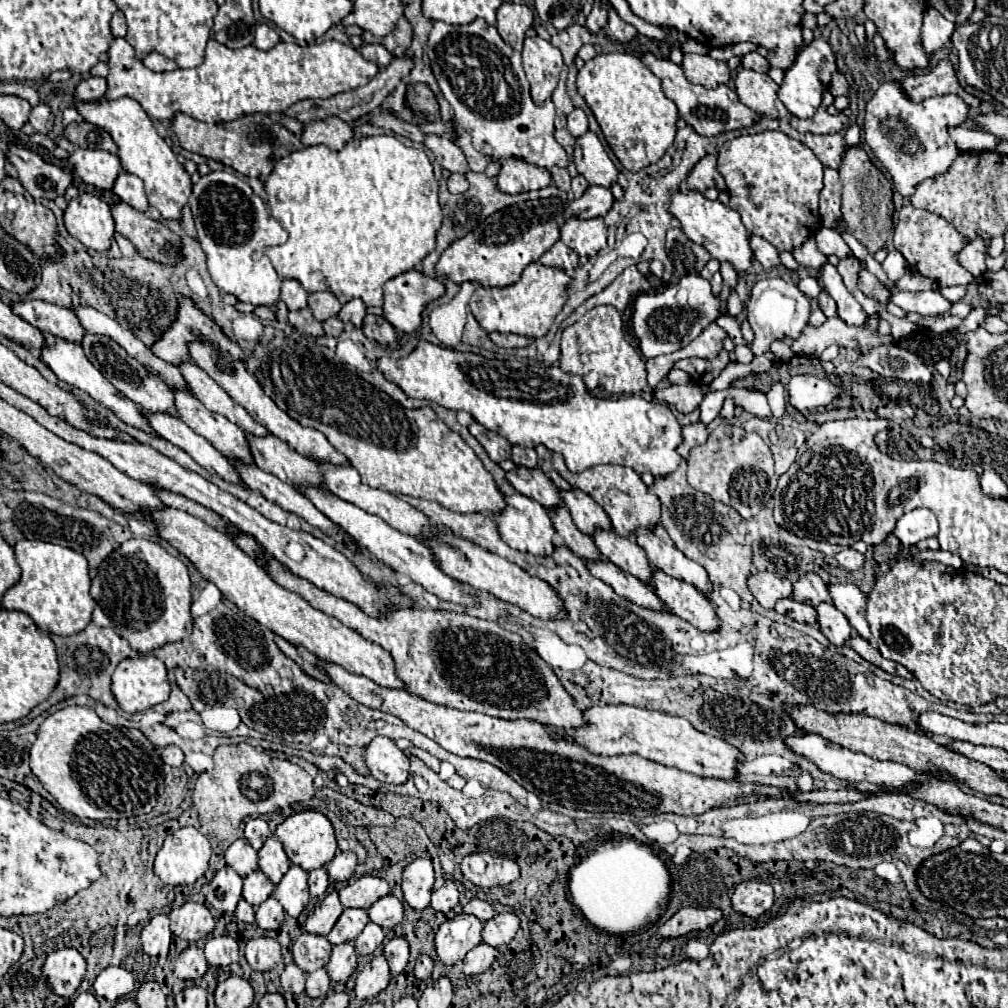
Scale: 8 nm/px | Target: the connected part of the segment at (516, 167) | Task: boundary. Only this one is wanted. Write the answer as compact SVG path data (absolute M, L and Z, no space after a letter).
M507 159L501 163L497 175L497 189L509 195L523 191L543 189L551 183L551 175L543 167L533 167L531 163L521 163L521 159Z

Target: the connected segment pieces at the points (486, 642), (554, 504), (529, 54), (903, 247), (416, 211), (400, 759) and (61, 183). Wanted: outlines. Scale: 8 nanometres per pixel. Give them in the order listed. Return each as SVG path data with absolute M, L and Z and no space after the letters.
M157 487L153 489L167 507L185 511L205 521L213 529L225 533L249 557L261 555L265 559L271 579L277 585L297 593L311 607L339 619L345 627L357 631L367 641L377 643L385 651L389 651L395 663L397 677L401 679L407 693L423 697L435 705L479 711L501 719L531 719L553 729L569 731L569 727L581 727L581 723L585 723L585 719L581 719L581 709L573 703L573 697L561 687L553 669L535 653L535 649L531 649L521 639L521 635L505 631L497 623L455 611L391 607L389 611L381 611L381 617L371 617L355 603L339 599L337 595L315 587L307 579L293 575L281 561L265 553L265 549L255 541L253 535L243 533L237 525L229 523L215 511L173 491Z
M517 467L515 471L507 473L509 483L525 497L535 499L545 509L557 509L561 505L559 489L551 483L551 479L543 471L529 471L527 467Z
M527 37L521 57L527 81L531 83L531 97L537 105L543 105L557 87L559 71L563 69L561 51L541 37Z
M907 203L899 213L899 223L895 227L893 243L895 243L895 249L903 253L903 257L915 271L933 279L941 287L967 285L973 281L973 275L967 269L963 269L955 259L957 251L965 247L965 237L959 235L951 223L941 219L941 215L915 209L911 203Z
M379 135L379 137L361 137L361 139L351 139L341 151L329 151L325 145L315 145L315 147L305 147L301 151L295 151L287 157L283 157L275 169L271 171L269 179L265 181L265 191L267 191L267 205L269 211L273 215L273 219L277 219L281 223L281 227L289 233L289 239L285 245L279 247L271 247L267 251L277 275L281 279L295 279L303 285L303 289L307 293L315 293L315 291L329 291L333 293L341 303L347 303L355 297L363 299L363 303L367 307L381 307L383 305L383 285L405 273L415 269L425 255L429 255L435 249L435 233L441 227L441 207L439 207L439 197L437 197L437 181L433 177L433 167L431 161L427 159L423 149L415 149L415 147L405 147L399 139L395 139L393 135Z
M375 737L363 753L363 761L371 773L381 783L401 785L409 777L409 759L387 737Z
M11 145L7 147L9 163L17 169L21 185L31 193L33 199L57 199L59 195L65 195L67 187L73 185L71 173L65 169L51 165L43 161L37 153Z

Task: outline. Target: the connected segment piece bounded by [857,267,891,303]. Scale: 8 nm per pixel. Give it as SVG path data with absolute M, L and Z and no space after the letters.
M861 267L861 271L859 271L857 285L859 285L859 289L861 289L867 297L877 299L879 303L889 303L889 295L891 295L889 289L883 287L883 283L881 283L873 273L869 273L865 267Z

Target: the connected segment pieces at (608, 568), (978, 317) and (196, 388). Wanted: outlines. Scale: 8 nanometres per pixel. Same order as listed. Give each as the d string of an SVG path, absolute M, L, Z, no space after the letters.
M597 561L597 563L587 563L587 567L589 571L593 571L595 577L609 583L617 595L629 599L631 603L653 611L667 609L667 605L649 587L645 587L645 583L641 583L639 579L633 579L633 575L625 575L625 571L621 571L619 567L613 567L613 563Z
M975 307L975 309L961 321L961 325L957 327L957 331L973 331L973 329L977 329L977 327L981 325L983 317L985 317L985 307Z
M185 361L183 365L179 365L181 373L187 379L187 385L191 389L191 393L209 409L215 411L223 417L227 417L231 423L235 423L237 427L241 427L247 435L257 435L257 437L267 437L269 431L259 425L257 421L251 419L251 415L237 405L203 369L199 369L195 363Z

